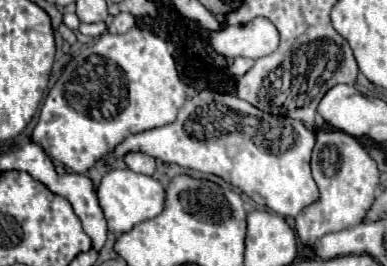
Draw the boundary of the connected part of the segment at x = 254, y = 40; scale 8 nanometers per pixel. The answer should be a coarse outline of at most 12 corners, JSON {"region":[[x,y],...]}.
{"region":[[271,20],[225,26],[211,46],[225,58],[261,58],[277,50]]}

